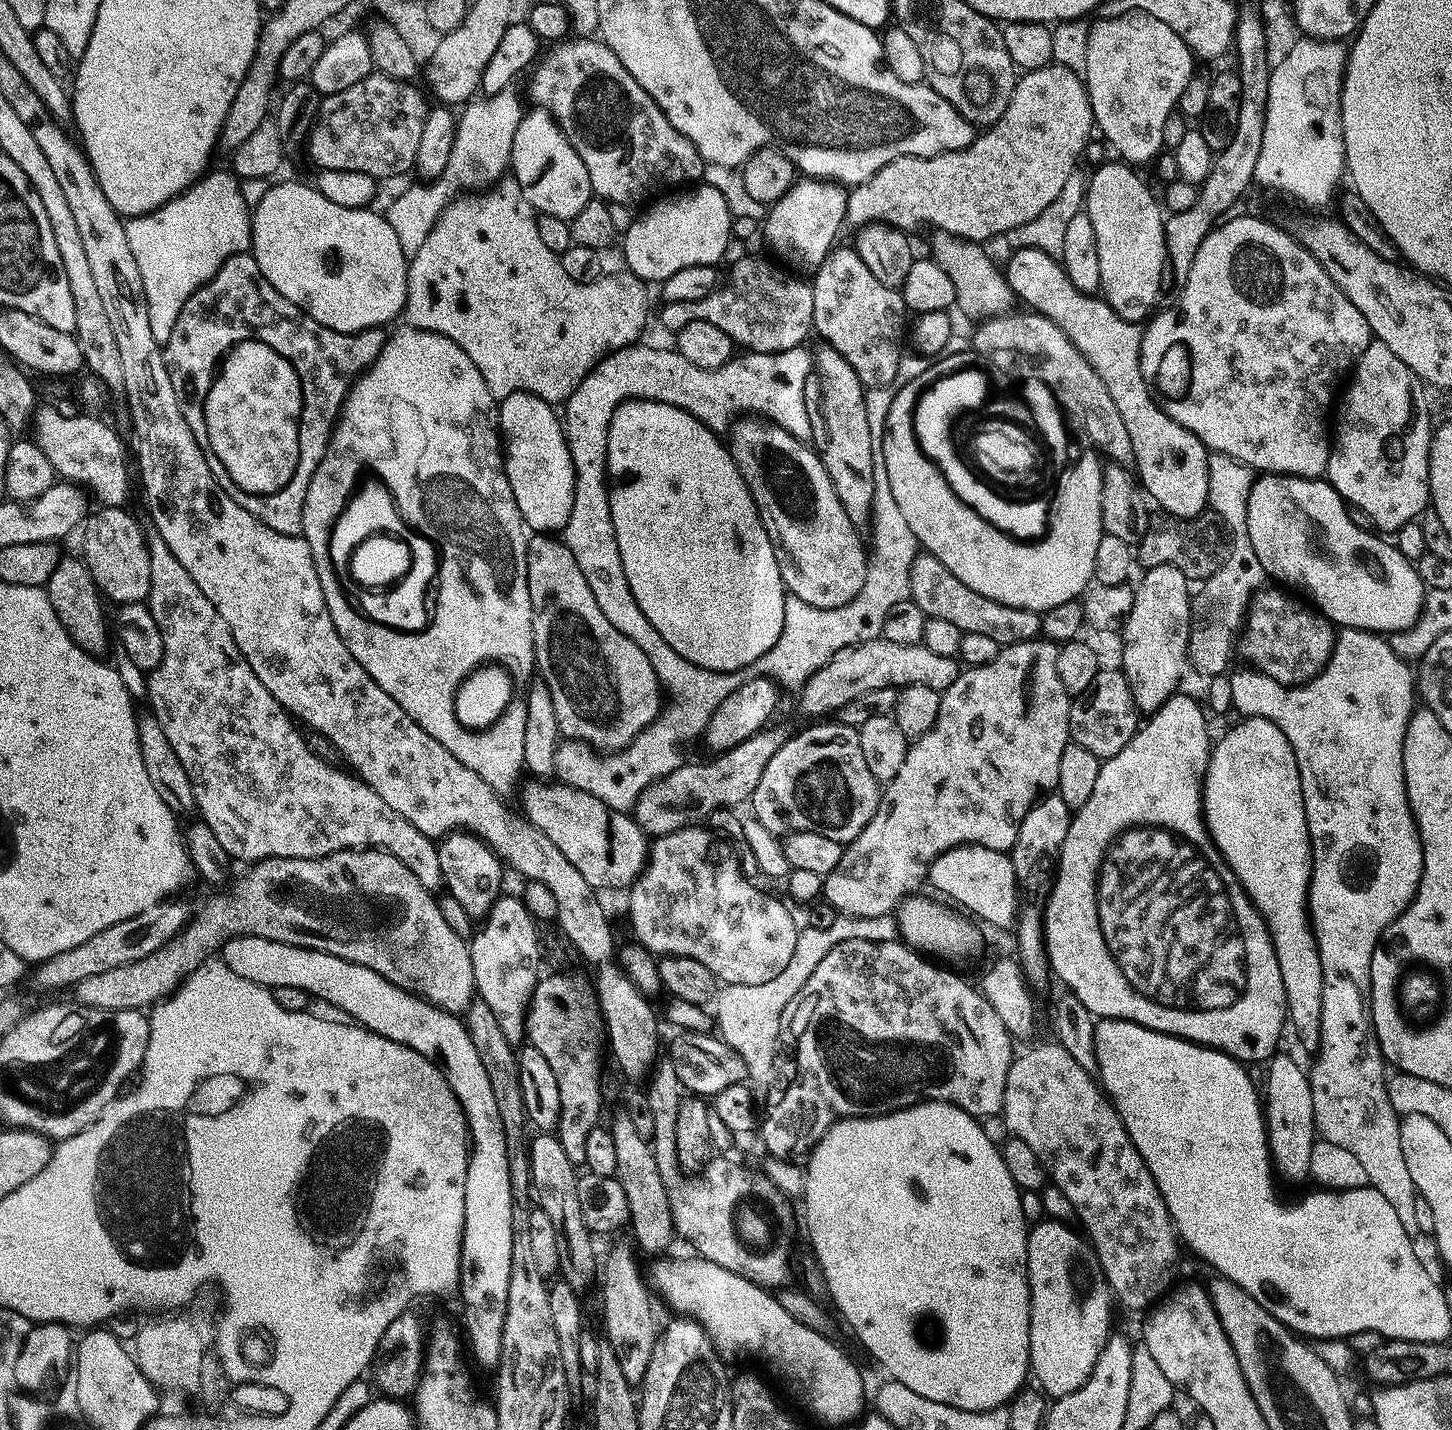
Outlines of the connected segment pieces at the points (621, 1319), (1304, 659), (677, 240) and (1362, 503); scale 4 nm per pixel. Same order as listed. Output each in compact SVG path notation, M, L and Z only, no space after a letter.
M620 1244L608 1256L608 1261L603 1261L600 1280L604 1282L604 1332L606 1340L614 1348L618 1356L618 1362L622 1364L622 1371L626 1374L626 1381L633 1386L643 1385L646 1378L646 1370L650 1370L650 1358L654 1358L656 1343L662 1335L662 1323L656 1317L656 1304L652 1301L653 1289L649 1281L640 1273L632 1252L626 1245Z
M1270 589L1253 597L1238 652L1253 669L1274 678L1280 685L1300 687L1319 676L1330 662L1338 632L1331 620L1311 607L1308 609L1296 599Z
M704 182L699 186L668 194L660 199L651 205L653 208L641 220L640 217L633 219L630 230L623 233L622 244L624 240L624 260L628 263L625 264L627 271L649 285L656 283L659 285L665 280L674 278L674 274L678 274L678 270L690 270L690 266L716 266L719 265L720 259L728 256L728 245L734 239L732 235L734 217L728 199L722 191Z
M1373 339L1366 354L1362 354L1351 380L1344 409L1340 412L1340 425L1334 428L1332 457L1326 479L1345 504L1362 510L1372 519L1373 529L1397 534L1407 524L1417 523L1432 504L1434 423L1432 412L1428 409L1428 396L1424 393L1426 385L1418 379L1414 370L1410 370L1410 366L1406 366L1406 362L1402 362L1402 358L1398 358L1398 354L1394 354L1394 350L1390 350L1390 346L1378 339Z

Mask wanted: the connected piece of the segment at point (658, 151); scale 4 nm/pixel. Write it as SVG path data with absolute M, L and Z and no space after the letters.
M575 38L569 44L560 42L555 45L556 48L544 61L535 65L536 73L532 76L532 100L537 109L549 112L556 120L556 125L564 131L564 136L570 142L570 146L574 146L574 150L578 154L578 158L582 158L582 162L586 162L586 170L590 174L590 182L592 183L593 193L599 199L607 202L609 205L623 204L625 206L637 206L643 200L651 201L657 194L663 193L665 190L676 190L681 186L687 185L689 182L700 182L705 179L706 165L704 159L698 154L698 150L688 141L678 130L674 130L674 126L664 111L650 98L650 94L646 94L646 90L642 90L642 86L638 86L638 82L634 78L634 74L630 74L630 70L626 70L626 66L622 66L622 62L618 58L618 54L614 54L614 50L610 50L607 44L596 38Z

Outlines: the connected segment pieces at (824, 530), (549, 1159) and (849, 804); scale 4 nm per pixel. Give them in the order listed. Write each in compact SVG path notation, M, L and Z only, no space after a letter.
M740 418L732 425L730 429L730 451L734 462L738 466L738 470L742 474L742 478L746 482L746 486L750 490L750 494L754 498L754 502L760 511L760 517L764 523L764 528L770 534L770 542L776 551L776 561L780 563L780 573L784 579L784 587L791 595L796 596L802 602L806 602L815 608L822 610L834 610L846 606L850 602L854 602L858 598L858 594L862 594L862 586L866 586L866 574L868 573L868 562L870 559L869 549L860 541L861 529L854 523L850 522L850 514L846 514L846 506L842 506L842 502L838 498L838 490L834 490L834 482L831 481L830 474L827 473L826 466L823 464L821 457L808 449L809 445L803 440L794 438L786 430L782 430L777 424L771 420L763 418Z
M540 1134L531 1141L532 1177L531 1187L536 1188L536 1196L540 1199L539 1211L550 1214L550 1222L554 1222L556 1237L560 1243L560 1272L562 1280L577 1294L592 1284L598 1276L598 1260L596 1264L596 1244L594 1235L586 1226L582 1204L579 1202L578 1168L567 1157L566 1150L559 1138L552 1134Z
M837 722L813 724L816 725L805 732L796 732L774 755L758 788L754 790L751 804L758 822L777 838L787 837L791 832L817 832L822 838L830 838L847 846L860 837L862 830L870 826L874 814L878 814L882 785L874 778L874 774L870 774L870 766L866 766L857 729Z

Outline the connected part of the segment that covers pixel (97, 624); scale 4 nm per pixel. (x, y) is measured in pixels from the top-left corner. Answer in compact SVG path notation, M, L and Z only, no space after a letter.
M65 555L61 559L60 565L50 578L47 589L50 598L50 606L54 606L54 614L58 614L58 622L62 622L62 626L70 634L70 638L74 638L74 642L83 652L88 652L91 656L97 658L107 657L108 652L108 624L110 628L110 620L104 617L105 601L102 599L101 591L96 587L96 582L91 572L85 565L83 559Z

